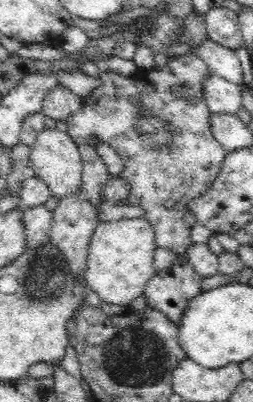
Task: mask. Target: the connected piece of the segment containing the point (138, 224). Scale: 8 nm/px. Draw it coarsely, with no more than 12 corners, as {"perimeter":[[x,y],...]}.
{"perimeter":[[100,222],[81,276],[129,305],[156,276],[152,224]]}

